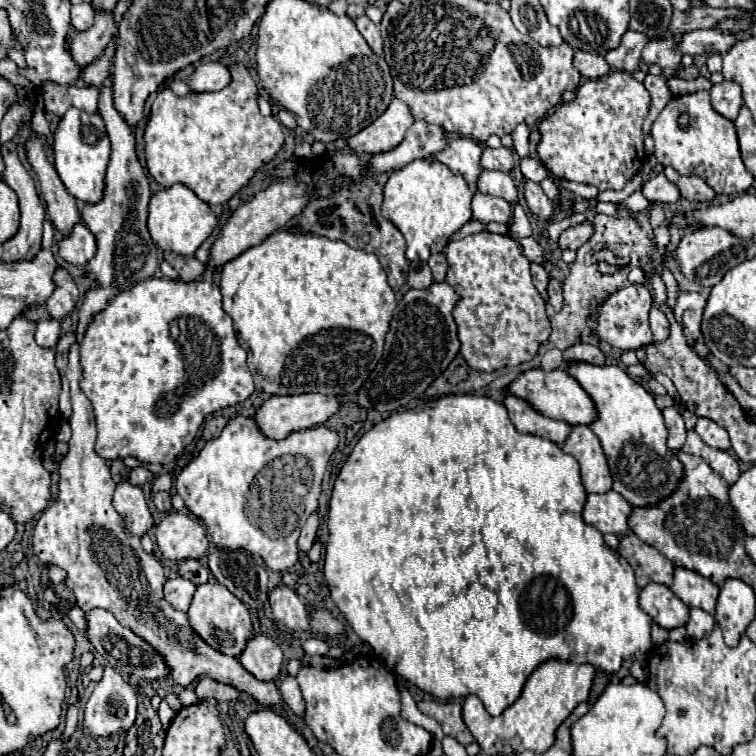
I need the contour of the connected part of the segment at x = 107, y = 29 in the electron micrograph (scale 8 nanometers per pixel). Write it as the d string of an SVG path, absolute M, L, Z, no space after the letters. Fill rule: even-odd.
M95 11L95 23L91 29L77 33L71 41L71 55L79 67L85 67L95 59L107 43L117 35L117 23L113 13Z

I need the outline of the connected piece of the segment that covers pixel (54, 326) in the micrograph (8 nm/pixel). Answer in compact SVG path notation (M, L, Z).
M43 319L37 321L37 333L35 333L35 341L45 347L45 349L53 349L59 341L61 335L61 323L55 319Z

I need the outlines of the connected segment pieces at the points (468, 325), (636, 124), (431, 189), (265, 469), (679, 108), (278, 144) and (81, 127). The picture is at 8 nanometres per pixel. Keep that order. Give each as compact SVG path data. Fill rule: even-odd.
M489 231L467 235L465 239L451 241L447 245L447 279L459 295L461 301L453 309L453 317L459 327L461 355L469 363L469 367L477 371L495 371L505 365L519 365L531 361L539 349L539 345L549 337L551 323L545 315L545 301L535 289L529 273L529 261L523 257L521 249L509 235L493 235Z
M613 71L607 77L585 81L583 85L579 85L579 89L575 93L577 95L571 103L559 105L553 111L553 115L543 117L543 121L539 123L541 141L537 145L537 155L539 155L541 163L555 177L565 177L575 183L589 183L589 185L599 187L601 191L607 191L607 189L621 191L625 187L625 183L635 173L639 173L647 161L647 153L643 149L641 125L643 125L643 119L649 113L649 105L651 105L649 91L645 89L643 83L629 81L625 71Z
M417 159L389 173L383 187L381 215L389 219L407 241L409 261L427 261L433 253L441 253L449 237L471 221L471 189L463 177L451 173L447 165L431 159Z
M237 415L221 431L219 437L209 439L201 453L183 467L183 471L175 479L175 489L181 495L185 507L205 523L211 541L219 549L243 549L247 553L259 555L271 571L283 573L297 563L297 539L301 527L305 525L305 519L311 513L319 511L321 481L327 469L327 461L337 449L337 443L337 433L327 429L325 425L295 431L289 433L285 439L275 441L259 431L253 417Z
M709 91L673 97L655 119L651 135L655 141L655 157L659 163L663 163L665 167L673 167L679 175L697 175L705 179L707 185L719 195L745 193L753 183L753 175L741 161L735 125L713 109ZM683 113L691 117L687 127L679 125L679 117Z
M243 63L229 65L231 83L221 91L189 93L177 97L171 89L161 89L151 103L151 115L145 125L145 161L149 175L161 185L183 183L195 191L195 195L209 205L225 205L251 177L283 149L283 131L273 117L259 113L259 89L249 69Z
M67 109L53 133L55 169L67 191L81 203L97 203L103 199L105 169L109 163L109 137L99 113L83 113L81 109Z

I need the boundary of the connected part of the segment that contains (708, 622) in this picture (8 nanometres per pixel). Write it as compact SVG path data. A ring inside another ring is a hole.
M691 609L691 619L687 621L685 629L687 629L687 635L691 639L703 639L703 637L709 637L711 631L715 627L715 619L713 615L709 615L707 611L703 609Z

